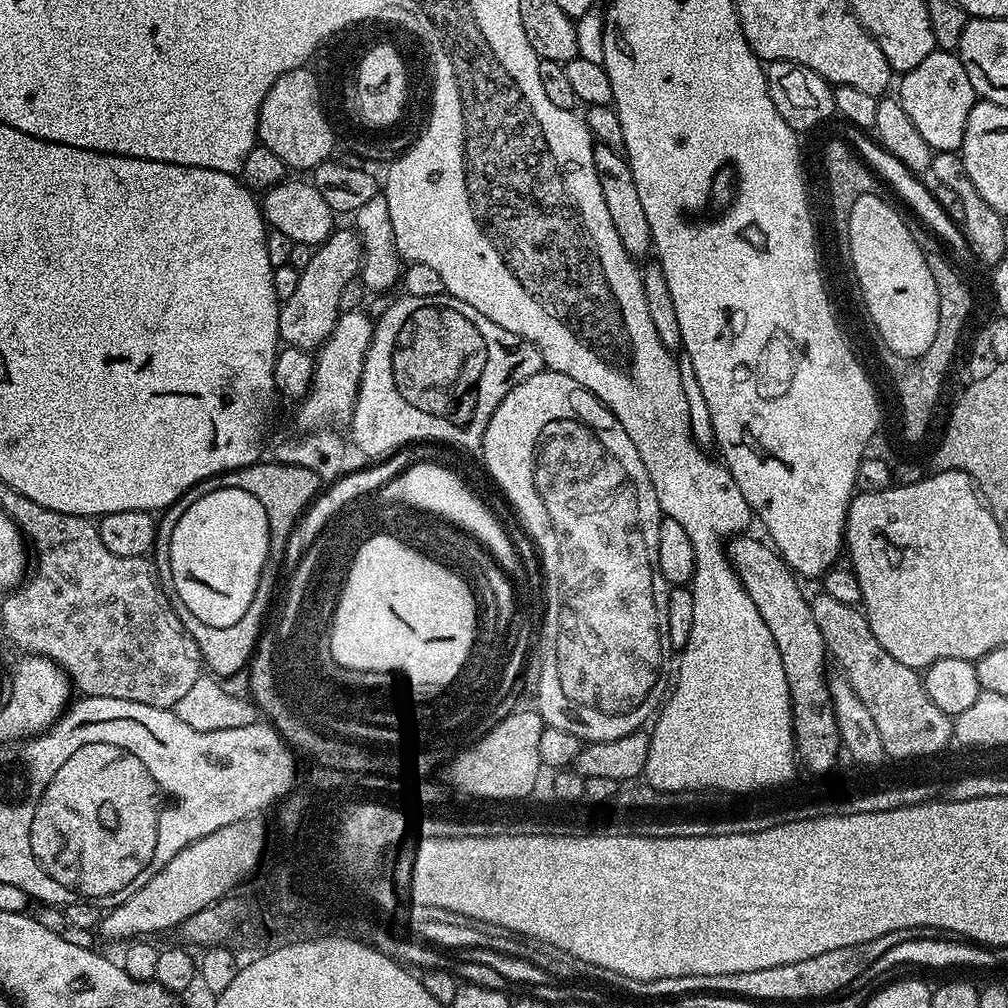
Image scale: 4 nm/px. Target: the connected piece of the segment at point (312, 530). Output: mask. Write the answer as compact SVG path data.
M405 446L393 452L387 458L373 463L371 465L373 468L364 468L361 472L350 473L351 471L349 471L347 474L340 476L335 482L329 483L327 487L317 495L316 499L304 509L300 519L297 520L294 527L292 527L289 540L284 547L283 567L288 570L293 570L298 567L300 560L304 556L304 552L307 551L308 547L325 531L324 527L327 526L328 519L330 519L335 512L341 511L340 513L343 513L353 502L367 497L367 492L379 493L389 480L393 480L394 477L399 476L405 468L411 468L414 461L417 459L414 449L415 447Z

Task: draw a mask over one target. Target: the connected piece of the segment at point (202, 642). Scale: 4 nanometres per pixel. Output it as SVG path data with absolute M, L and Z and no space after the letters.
M159 517L157 519L156 538L153 544L152 561L157 570L157 580L160 584L160 589L164 596L167 597L168 604L179 615L183 628L194 638L195 644L199 648L201 661L207 667L209 665L213 669L210 670L215 675L223 678L245 669L251 661L258 639L261 637L261 620L265 616L266 611L268 611L270 604L265 600L260 600L260 598L252 598L250 606L246 608L246 613L242 614L242 618L234 623L233 626L207 626L200 618L195 618L194 614L187 609L186 604L182 602L182 598L178 595L177 586L174 585L173 571L170 570L169 566L170 538L172 537L173 530L164 528L164 522Z

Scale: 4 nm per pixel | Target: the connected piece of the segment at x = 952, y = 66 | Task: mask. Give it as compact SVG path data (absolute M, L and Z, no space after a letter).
M937 50L931 52L914 70L903 73L899 77L900 93L898 99L902 110L914 122L918 134L926 138L933 152L959 152L966 122L970 118L970 110L978 103L974 86L970 86L970 78L962 66L956 52Z

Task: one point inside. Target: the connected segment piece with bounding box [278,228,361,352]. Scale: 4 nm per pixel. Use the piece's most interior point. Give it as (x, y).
(306, 319)

